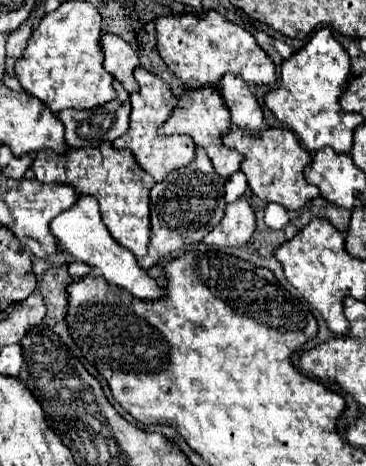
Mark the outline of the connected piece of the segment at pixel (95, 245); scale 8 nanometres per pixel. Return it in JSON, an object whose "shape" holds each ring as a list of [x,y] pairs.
{"shape":[[[80,194],[76,204],[68,210],[70,212],[70,228],[64,228],[64,222],[60,218],[56,218],[50,226],[54,238],[58,240],[60,246],[64,246],[76,260],[86,262],[88,266],[100,268],[102,270],[102,278],[108,284],[120,286],[124,290],[128,290],[130,294],[134,294],[136,298],[142,300],[156,300],[162,296],[162,288],[158,288],[156,280],[150,278],[138,264],[136,264],[136,256],[132,256],[132,252],[124,246],[120,246],[110,232],[104,228],[104,222],[100,220],[100,210],[98,210],[98,200],[90,194]]]}

